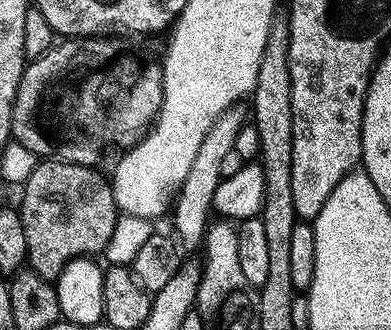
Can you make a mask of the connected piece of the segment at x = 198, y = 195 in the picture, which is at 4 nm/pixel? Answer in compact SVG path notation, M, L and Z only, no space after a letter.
M236 104L231 109L226 110L223 115L209 128L205 140L201 140L201 148L197 148L197 156L193 158L193 164L185 180L180 183L178 194L176 195L171 217L173 216L174 233L178 239L186 246L193 246L202 243L209 225L210 212L212 211L212 196L221 181L219 173L221 164L225 156L233 149L236 149L235 140L239 136L239 129L243 126L243 121L248 121L249 114L246 109L242 110L242 105Z

